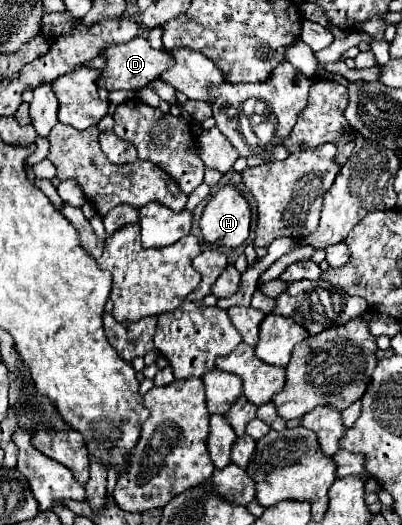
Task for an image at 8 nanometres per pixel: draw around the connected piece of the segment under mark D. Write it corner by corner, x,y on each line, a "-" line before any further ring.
133,38
127,44
111,44
105,46
101,56
105,58
105,68
101,76
97,78
97,86
105,90
141,90
147,86
151,80
159,78
163,70
167,70
173,62
171,54
165,50
153,50
145,38

